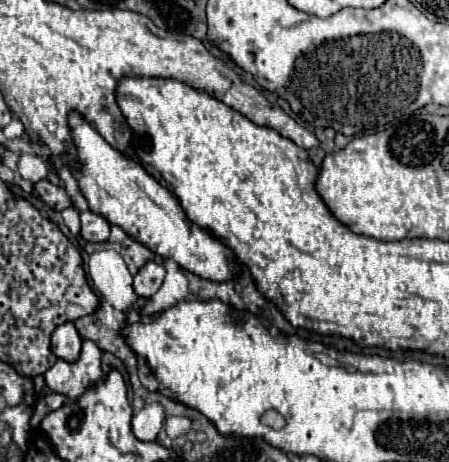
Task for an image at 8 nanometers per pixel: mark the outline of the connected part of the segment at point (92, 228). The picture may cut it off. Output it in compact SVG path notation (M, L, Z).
M84 211L84 213L80 213L80 221L82 221L80 235L86 241L106 241L108 239L110 223L102 215L92 213L92 211Z

